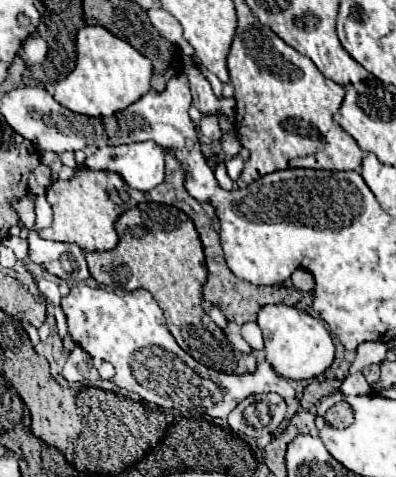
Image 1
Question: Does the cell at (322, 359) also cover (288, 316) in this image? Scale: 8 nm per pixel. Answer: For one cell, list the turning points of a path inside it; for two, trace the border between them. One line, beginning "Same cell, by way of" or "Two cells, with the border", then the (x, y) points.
Same cell, by way of (301, 342)

